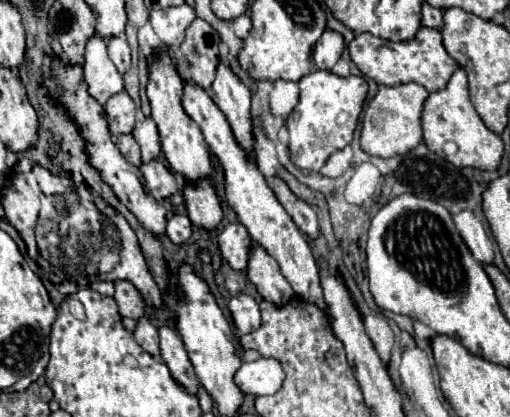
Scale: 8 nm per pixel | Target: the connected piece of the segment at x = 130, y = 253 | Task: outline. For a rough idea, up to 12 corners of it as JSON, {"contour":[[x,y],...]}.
{"contour":[[106,202],[100,212],[120,230],[120,264],[100,274],[104,280],[128,280],[146,305],[164,308],[134,230]]}

